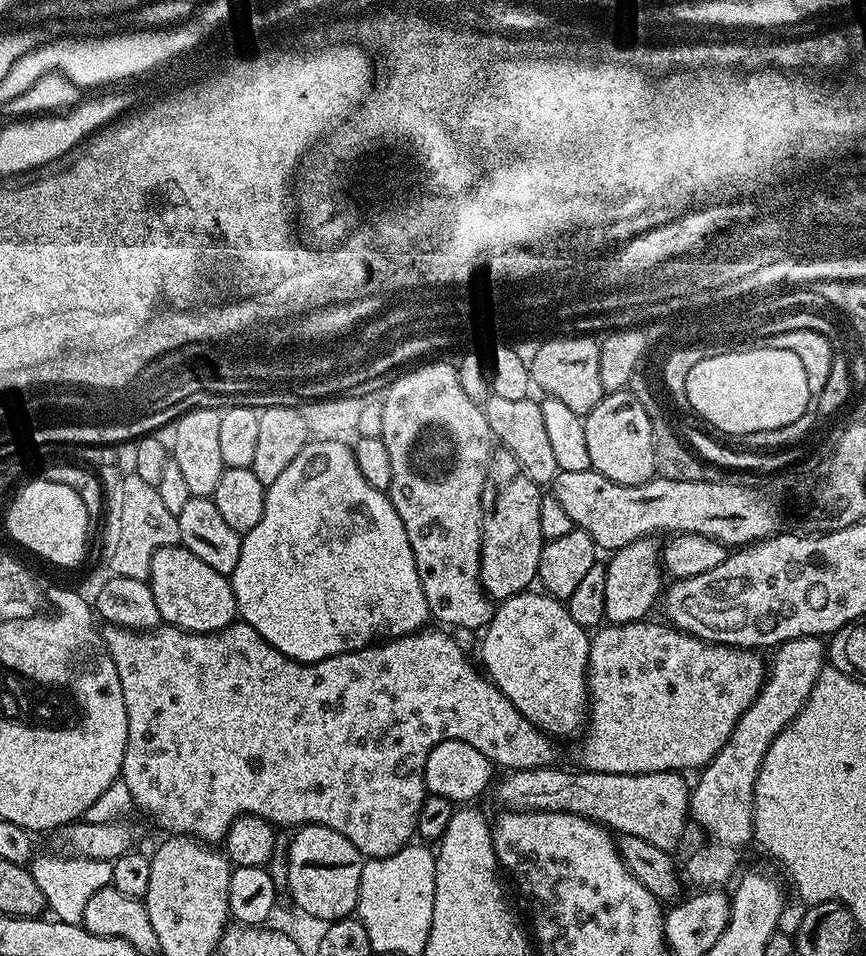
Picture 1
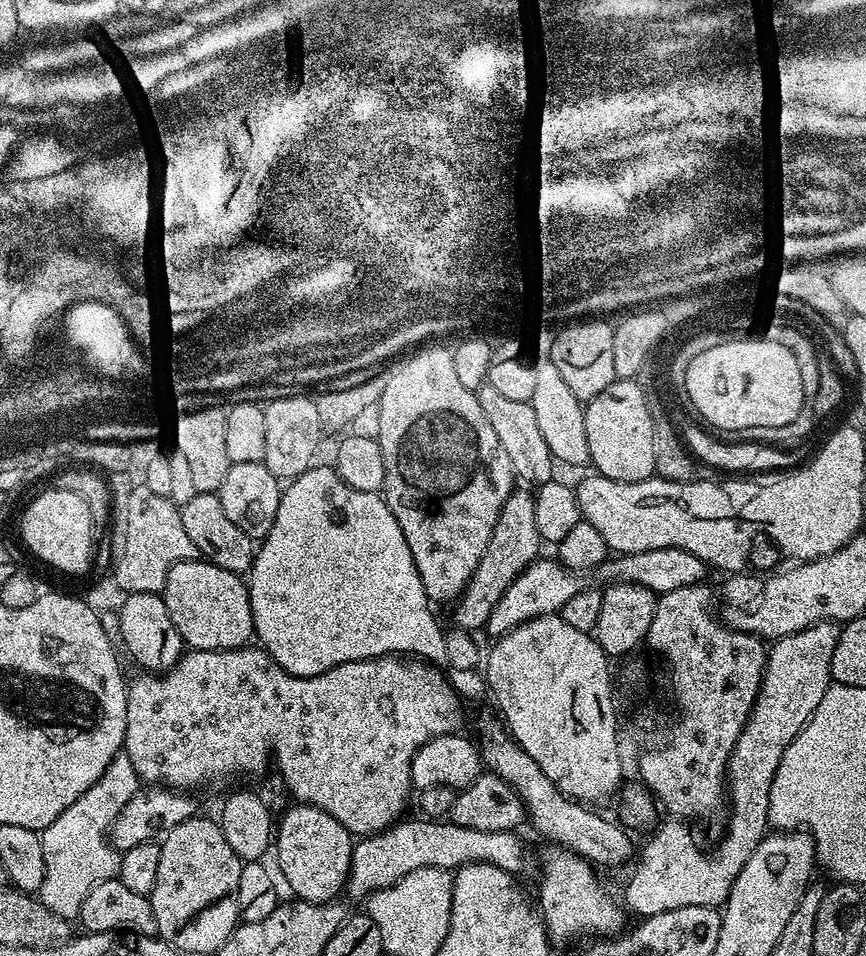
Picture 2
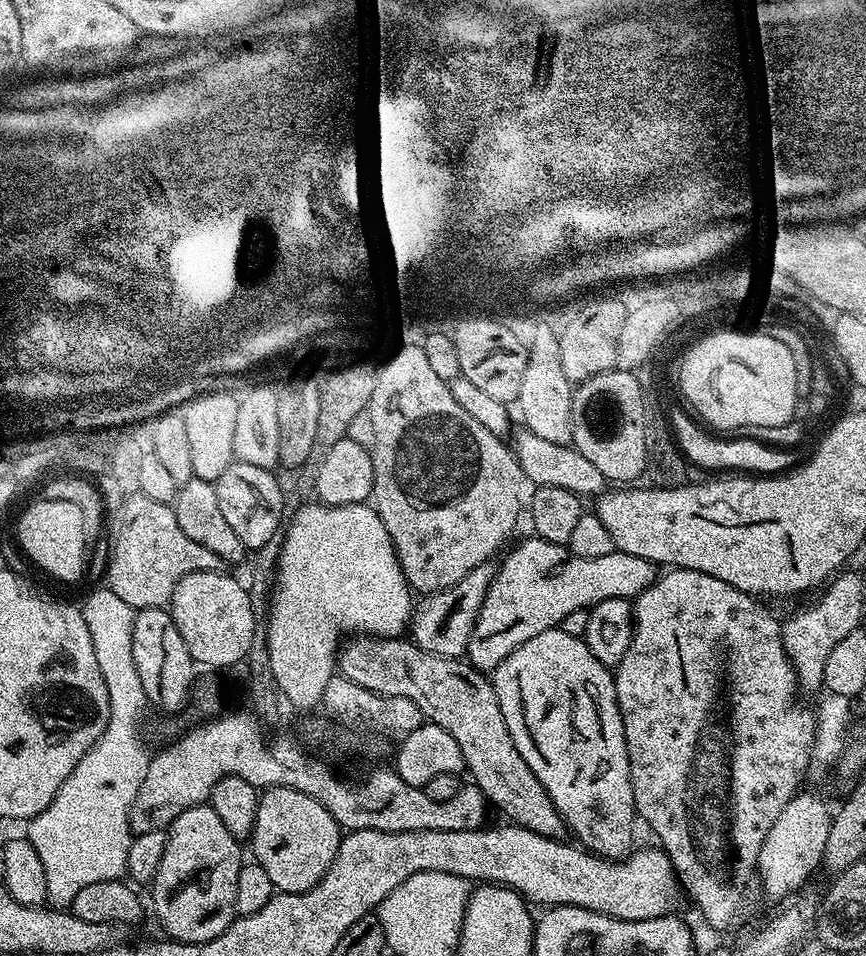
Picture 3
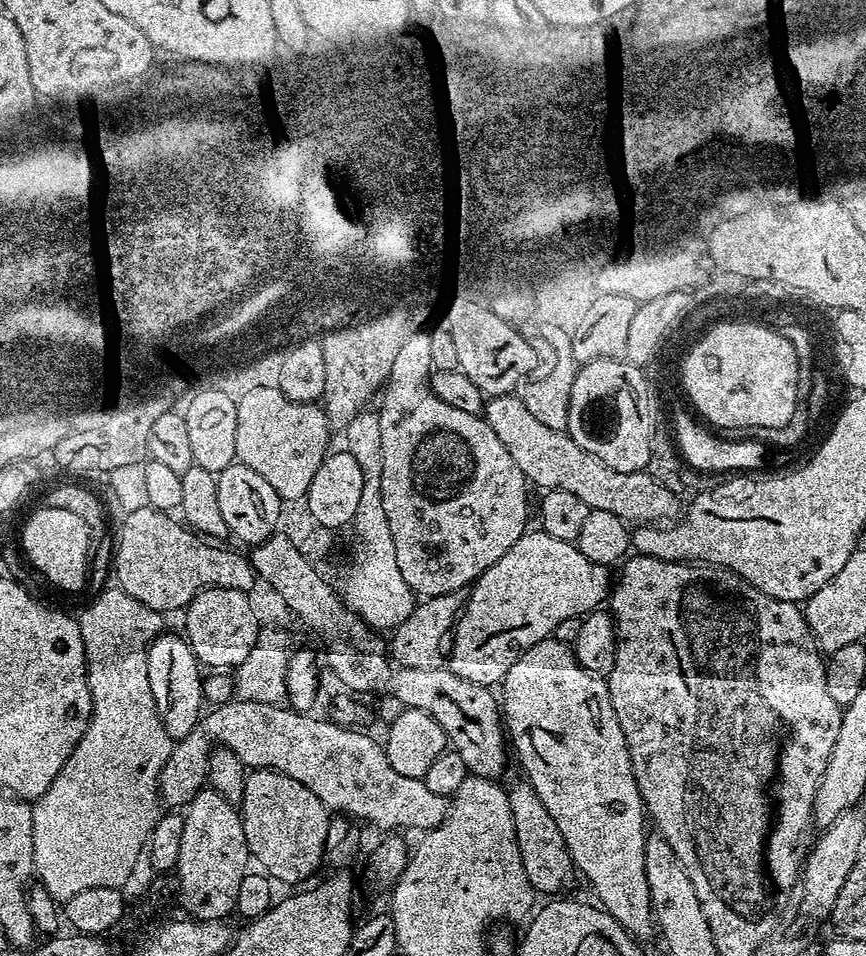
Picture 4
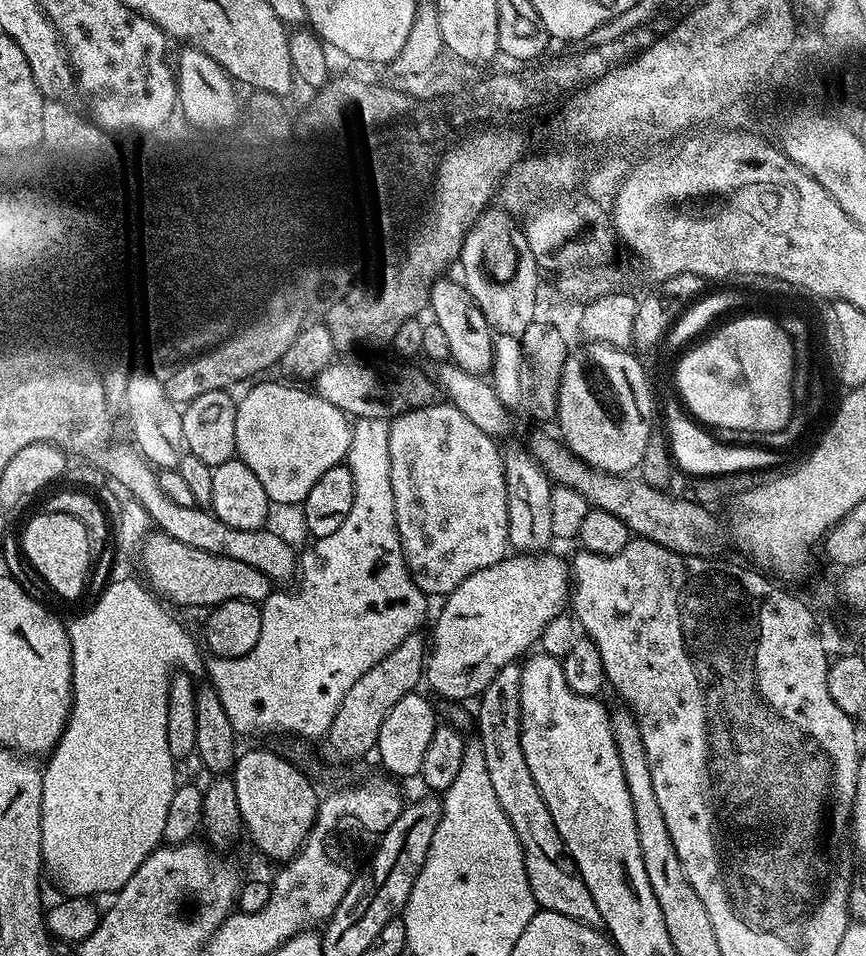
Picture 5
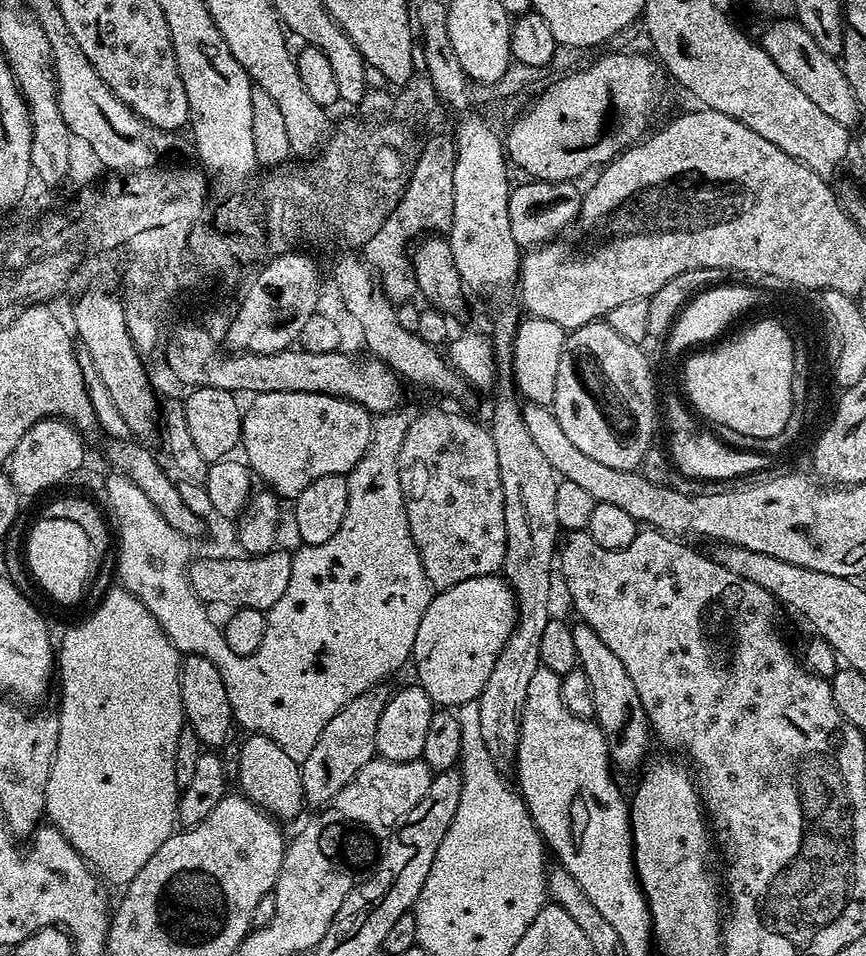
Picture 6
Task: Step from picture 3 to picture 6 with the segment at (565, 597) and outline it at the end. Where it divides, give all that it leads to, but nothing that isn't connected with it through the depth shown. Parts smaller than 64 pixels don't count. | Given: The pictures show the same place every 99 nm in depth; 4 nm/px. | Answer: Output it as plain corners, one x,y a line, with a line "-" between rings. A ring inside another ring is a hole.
499,575
466,578
466,582
458,582
458,586
450,586
433,595
430,606
426,606
426,614
422,614
410,657
411,663
416,663
415,679
426,690
433,705
452,710
480,699
480,691
486,686
486,678
490,678
490,670
494,670
494,662
498,662
498,654
502,654
516,628
517,615
518,598
512,593
512,585

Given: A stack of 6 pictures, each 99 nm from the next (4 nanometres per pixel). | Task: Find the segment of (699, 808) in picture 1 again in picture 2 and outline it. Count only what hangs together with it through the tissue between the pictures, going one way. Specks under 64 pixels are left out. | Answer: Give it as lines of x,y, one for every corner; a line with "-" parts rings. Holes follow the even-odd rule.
822,620
818,624
810,625
806,630
798,630
794,634
771,641
766,652
764,677
760,680
756,701
750,710
742,734
738,734
738,742
734,742
734,750
728,759
726,792
730,797
730,812
732,808
732,821
728,824
728,833
721,838
720,845
713,852
703,852
696,845
695,838
688,833
687,823
676,818
665,819
665,824
661,823
651,833
653,836
645,842
644,849
641,852
639,849
634,860
636,869
629,874
628,881
624,884
622,900
629,913
637,912
637,917
643,918
654,914
666,914
666,910
682,910
682,906
706,906
719,909
728,901
728,895
742,866
750,862
750,854
754,854
754,850
764,841
769,831
770,786
774,782
778,762
782,754
786,754
786,746
794,742
794,738
802,731
806,721
812,717
818,702
822,702
822,694
826,694
829,684
833,683
832,659
840,630
839,623

